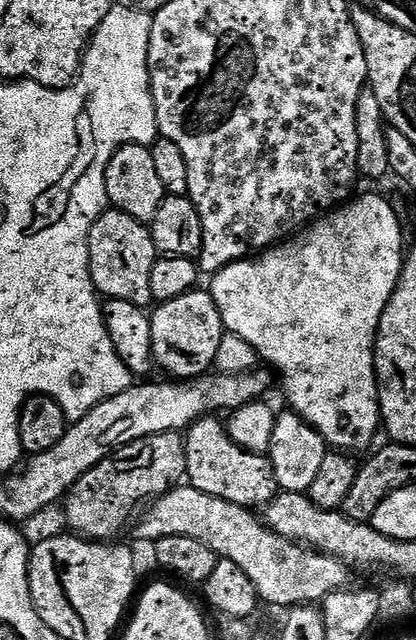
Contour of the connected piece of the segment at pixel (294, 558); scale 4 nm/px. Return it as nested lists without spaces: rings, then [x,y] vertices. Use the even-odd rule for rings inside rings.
[[[178,484],[160,498],[152,499],[151,505],[140,515],[141,523],[140,518],[136,523],[137,534],[149,544],[167,536],[191,536],[191,540],[207,544],[218,559],[226,558],[231,564],[239,564],[251,584],[255,584],[258,599],[273,606],[292,608],[320,604],[327,595],[350,585],[351,570],[345,563],[279,536],[279,532],[253,514],[256,513],[248,506],[231,504],[219,500],[219,496],[207,496],[207,492],[199,492],[194,486]]]

